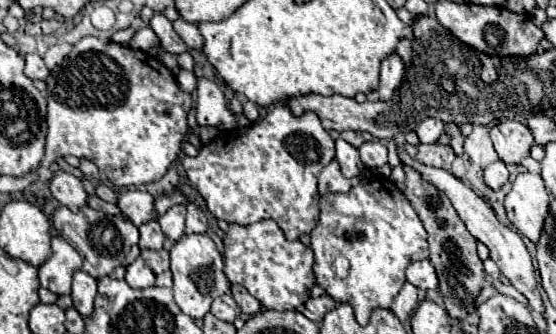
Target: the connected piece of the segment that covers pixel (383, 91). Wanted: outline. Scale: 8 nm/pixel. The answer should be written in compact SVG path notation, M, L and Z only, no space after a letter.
M397 53L383 59L381 83L379 83L379 99L381 101L389 101L395 95L395 91L399 89L399 85L403 81L403 75L405 75L405 69L403 69L403 63Z

